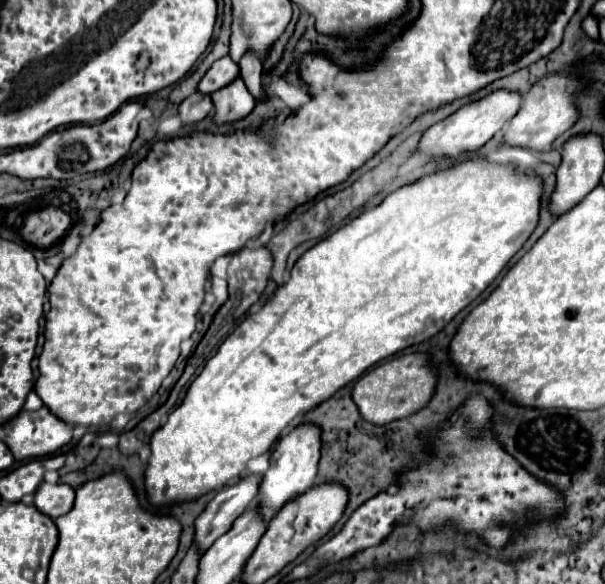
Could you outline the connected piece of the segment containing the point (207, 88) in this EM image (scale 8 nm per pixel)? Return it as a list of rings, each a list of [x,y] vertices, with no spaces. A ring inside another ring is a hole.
[[[222,57],[212,63],[212,67],[206,71],[198,85],[198,93],[212,95],[214,91],[230,85],[238,77],[238,65],[230,57]]]

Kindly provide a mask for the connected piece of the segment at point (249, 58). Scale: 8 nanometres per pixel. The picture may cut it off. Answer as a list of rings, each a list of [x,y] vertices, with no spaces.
[[[244,55],[244,59],[240,61],[240,77],[244,79],[248,91],[254,95],[256,103],[266,99],[266,91],[262,87],[262,63],[254,57],[254,55]]]

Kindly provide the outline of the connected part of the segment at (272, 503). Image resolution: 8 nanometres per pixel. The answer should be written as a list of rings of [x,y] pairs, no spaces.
[[[308,423],[294,427],[292,431],[288,431],[278,439],[278,447],[270,457],[270,467],[264,473],[260,483],[258,501],[260,501],[260,511],[264,513],[264,521],[270,521],[284,503],[296,497],[296,493],[300,495],[304,493],[304,489],[308,491],[314,485],[314,479],[318,473],[318,461],[320,461],[320,447],[322,447],[320,429]]]

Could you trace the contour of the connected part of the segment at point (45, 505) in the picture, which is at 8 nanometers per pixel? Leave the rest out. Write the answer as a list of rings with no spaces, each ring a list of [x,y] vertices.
[[[44,481],[34,493],[34,507],[52,519],[68,513],[72,505],[74,505],[74,489],[64,483],[52,485]]]

